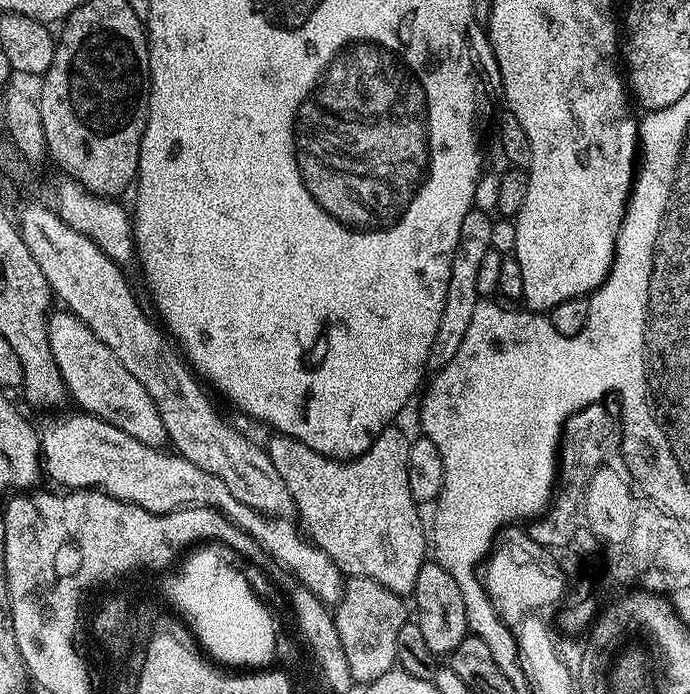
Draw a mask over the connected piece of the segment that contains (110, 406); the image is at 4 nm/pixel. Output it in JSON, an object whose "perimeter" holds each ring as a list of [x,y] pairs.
{"perimeter":[[[53,311],[48,318],[48,337],[54,362],[58,362],[58,370],[69,397],[73,401],[76,399],[77,409],[118,426],[130,434],[130,438],[138,438],[138,442],[151,448],[164,448],[169,443],[162,414],[158,414],[154,398],[146,394],[146,386],[142,386],[142,382],[138,382],[118,358],[114,358],[114,350],[99,340],[73,312]]]}

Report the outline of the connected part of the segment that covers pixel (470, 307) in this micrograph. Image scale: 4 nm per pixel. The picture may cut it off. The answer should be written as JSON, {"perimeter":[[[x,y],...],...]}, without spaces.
{"perimeter":[[[473,210],[462,218],[462,230],[458,238],[458,246],[454,250],[454,262],[450,266],[450,286],[446,286],[446,306],[442,306],[442,318],[438,318],[438,334],[434,334],[434,346],[428,355],[428,368],[439,370],[445,368],[458,354],[458,346],[462,346],[462,338],[466,338],[466,330],[470,330],[470,318],[474,318],[474,310],[480,303],[478,290],[478,266],[482,266],[482,258],[493,251],[490,230],[493,217],[484,210]]]}

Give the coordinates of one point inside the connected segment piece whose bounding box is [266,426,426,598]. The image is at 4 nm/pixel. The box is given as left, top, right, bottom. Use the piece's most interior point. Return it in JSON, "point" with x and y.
{"point":[361,513]}

